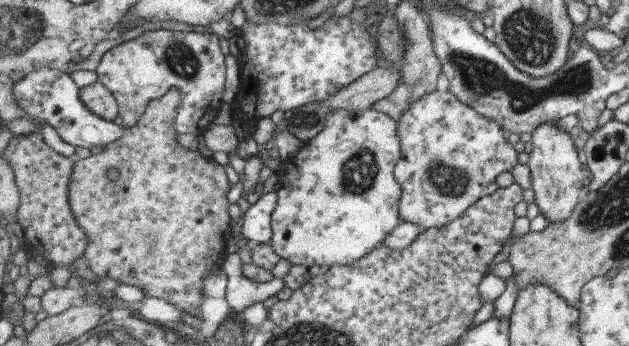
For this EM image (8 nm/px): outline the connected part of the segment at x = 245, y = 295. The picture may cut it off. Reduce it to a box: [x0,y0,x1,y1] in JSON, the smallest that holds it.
[224,253,286,318]

